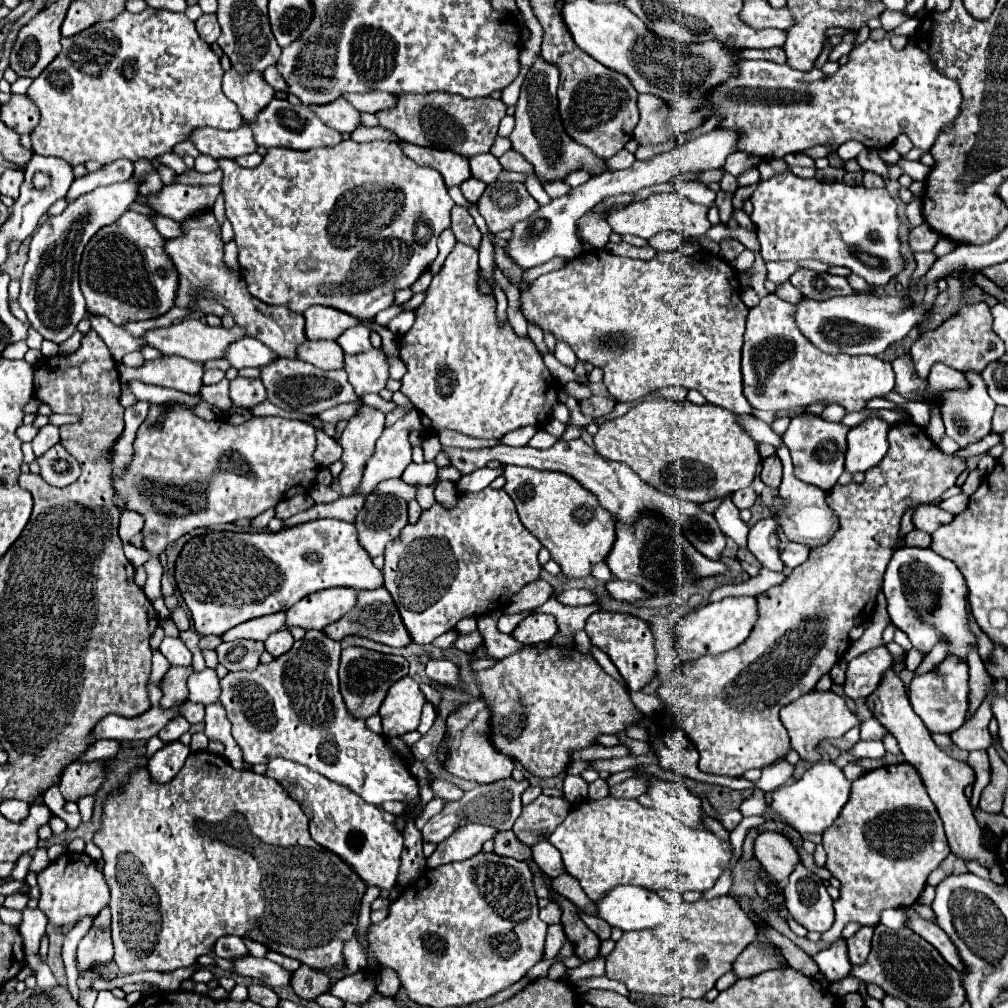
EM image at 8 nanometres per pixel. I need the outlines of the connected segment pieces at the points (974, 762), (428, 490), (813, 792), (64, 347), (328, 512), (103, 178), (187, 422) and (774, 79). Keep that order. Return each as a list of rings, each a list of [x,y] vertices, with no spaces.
[[[973,751],[969,753],[967,763],[973,768],[976,776],[970,797],[971,806],[976,808],[979,806],[979,799],[983,788],[990,782],[990,762],[986,752]]]
[[[435,480],[433,484],[427,484],[427,486],[415,486],[417,488],[417,502],[423,506],[423,508],[429,508],[435,498],[433,498],[433,492],[435,492],[435,484],[439,484],[439,480]]]
[[[817,762],[813,764],[799,780],[795,780],[793,784],[787,784],[787,786],[781,786],[773,792],[771,796],[771,802],[769,802],[769,810],[759,814],[759,816],[751,816],[751,818],[743,818],[743,820],[737,825],[737,827],[730,833],[729,837],[731,844],[733,844],[733,862],[729,865],[729,868],[723,872],[719,877],[716,884],[712,889],[708,889],[702,892],[702,896],[705,899],[712,899],[727,895],[733,882],[733,869],[736,863],[739,861],[742,855],[742,846],[747,834],[747,830],[751,826],[757,826],[757,824],[763,824],[767,820],[783,820],[787,822],[789,826],[793,826],[799,834],[815,834],[815,832],[825,832],[833,822],[835,818],[839,816],[841,808],[845,806],[845,802],[849,800],[849,792],[851,792],[851,782],[843,776],[843,772],[833,764],[833,762]]]
[[[77,330],[69,340],[65,340],[63,344],[59,344],[59,354],[71,354],[71,352],[75,352],[79,348],[81,338],[83,338],[83,334]]]
[[[353,494],[349,498],[341,496],[339,500],[331,502],[331,504],[315,504],[313,508],[301,512],[301,514],[295,514],[287,520],[285,520],[284,528],[289,528],[299,524],[299,522],[309,522],[309,520],[315,520],[315,518],[337,518],[337,520],[345,520],[345,522],[353,522],[357,512],[363,508],[365,504],[365,498],[363,494]]]
[[[117,160],[109,166],[99,168],[97,172],[89,172],[83,178],[75,178],[71,188],[69,188],[69,196],[65,196],[67,202],[73,202],[77,196],[83,196],[99,186],[109,186],[109,184],[117,184],[127,180],[133,174],[133,162],[131,160]]]
[[[151,404],[145,422],[139,426],[139,432],[135,434],[131,464],[127,464],[127,472],[123,472],[123,480],[119,480],[119,492],[123,492],[123,496],[127,496],[127,510],[135,510],[135,512],[139,512],[145,518],[145,526],[141,530],[141,534],[143,534],[143,550],[149,552],[149,556],[151,556],[143,564],[143,568],[147,572],[147,584],[145,584],[143,592],[147,594],[147,598],[155,600],[157,596],[161,596],[163,566],[161,566],[161,558],[159,556],[167,548],[167,544],[171,544],[173,540],[181,538],[183,534],[191,532],[193,528],[201,528],[201,526],[209,528],[209,526],[223,524],[223,522],[235,522],[235,520],[241,520],[241,518],[259,516],[261,512],[265,512],[269,508],[275,508],[281,500],[303,492],[303,488],[305,488],[305,492],[309,492],[309,488],[315,482],[315,474],[317,474],[317,464],[313,462],[313,450],[315,450],[315,428],[311,424],[307,424],[307,422],[301,422],[301,420],[289,420],[289,418],[279,418],[279,416],[269,416],[269,418],[255,418],[253,416],[247,422],[235,426],[235,424],[231,424],[227,420],[209,420],[209,422],[205,422],[191,408],[185,408],[183,404],[169,404],[169,406]]]
[[[887,38],[879,42],[867,40],[851,50],[849,62],[845,66],[839,66],[833,76],[825,76],[817,68],[809,72],[799,72],[791,66],[781,66],[767,60],[745,60],[737,68],[737,76],[729,76],[727,82],[721,82],[711,90],[707,100],[711,112],[707,114],[709,118],[721,118],[717,128],[729,128],[739,132],[739,152],[759,156],[763,160],[783,158],[791,152],[803,152],[815,144],[839,148],[847,140],[857,140],[867,148],[879,150],[887,148],[901,132],[909,136],[915,148],[929,152],[939,130],[947,124],[953,124],[961,104],[959,86],[941,76],[931,64],[929,56],[913,42],[907,44],[901,52],[895,52]]]

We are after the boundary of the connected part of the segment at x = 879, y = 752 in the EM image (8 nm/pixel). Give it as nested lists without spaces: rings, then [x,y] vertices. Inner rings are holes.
[[[859,740],[851,750],[851,756],[855,758],[883,758],[885,756],[885,748],[881,740]]]

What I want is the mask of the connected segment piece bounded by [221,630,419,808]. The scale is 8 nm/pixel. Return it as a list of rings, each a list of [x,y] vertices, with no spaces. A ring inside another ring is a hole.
[[[307,630],[307,632],[305,632],[305,638],[297,640],[289,652],[285,652],[285,654],[279,656],[279,658],[275,658],[273,662],[269,662],[269,664],[259,664],[259,666],[257,666],[255,670],[251,670],[251,672],[229,672],[225,678],[221,678],[221,704],[223,704],[225,712],[227,712],[227,718],[229,718],[231,724],[233,724],[233,738],[235,738],[235,742],[239,744],[239,748],[243,750],[243,760],[249,762],[249,764],[267,764],[269,760],[283,756],[283,758],[289,758],[289,760],[293,760],[293,762],[305,764],[307,768],[311,768],[311,770],[327,776],[329,780],[333,780],[333,782],[337,782],[337,784],[343,784],[343,786],[347,786],[347,788],[351,788],[355,794],[359,794],[359,796],[361,796],[363,800],[367,800],[369,804],[379,806],[379,804],[383,804],[383,802],[387,802],[387,800],[401,800],[401,802],[409,802],[411,808],[413,808],[413,806],[419,802],[419,784],[417,784],[415,776],[411,776],[407,760],[405,760],[405,758],[399,758],[399,756],[389,748],[389,740],[387,740],[385,736],[371,732],[371,730],[367,728],[365,720],[353,716],[353,714],[347,710],[347,706],[345,706],[345,700],[343,700],[343,696],[341,696],[341,692],[339,692],[339,676],[337,676],[337,670],[339,670],[339,654],[341,654],[341,642],[327,638],[327,634],[325,634],[323,630]]]

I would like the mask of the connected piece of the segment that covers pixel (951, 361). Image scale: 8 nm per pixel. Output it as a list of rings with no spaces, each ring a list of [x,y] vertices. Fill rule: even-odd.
[[[963,300],[961,308],[955,314],[951,314],[939,328],[921,334],[919,340],[911,346],[911,358],[913,358],[913,364],[915,364],[915,370],[917,370],[919,378],[927,378],[933,364],[937,364],[937,362],[947,364],[955,370],[983,372],[983,368],[989,362],[997,360],[1005,354],[1005,346],[995,336],[995,332],[991,328],[991,322],[993,320],[991,320],[991,314],[989,314],[989,306],[985,302],[967,304]]]

